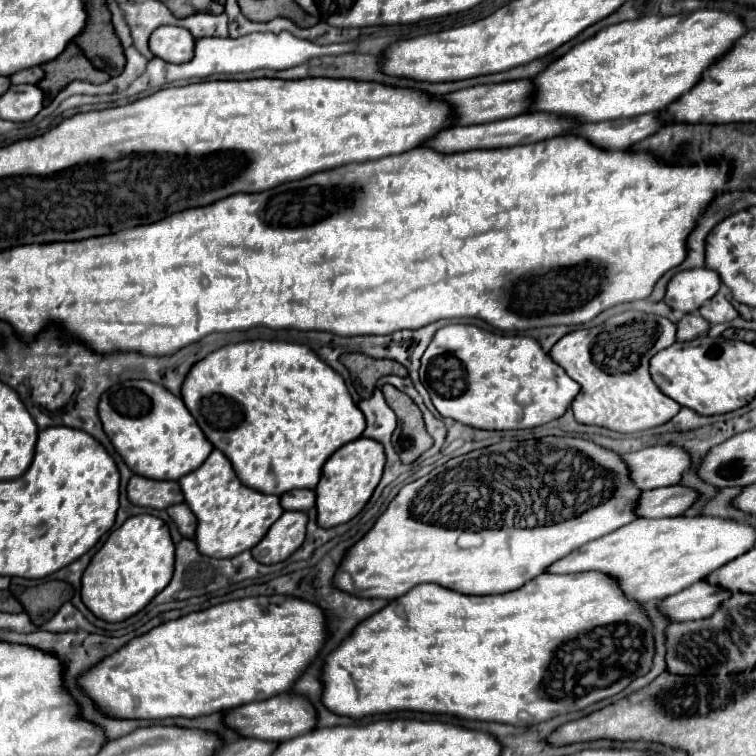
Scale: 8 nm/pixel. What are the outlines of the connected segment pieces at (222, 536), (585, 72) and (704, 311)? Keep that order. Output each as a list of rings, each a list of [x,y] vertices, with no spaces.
[[[213,450],[209,458],[181,480],[185,504],[197,518],[195,544],[197,550],[213,558],[233,558],[245,550],[251,550],[267,534],[269,526],[283,514],[277,496],[261,494],[243,486],[231,466],[231,462],[219,450]]]
[[[697,10],[667,18],[643,16],[603,28],[533,76],[541,96],[537,96],[537,110],[529,112],[563,116],[579,124],[659,112],[691,90],[703,70],[745,32],[747,26],[741,18],[721,10]]]
[[[715,294],[709,302],[705,302],[705,306],[701,306],[699,314],[703,318],[707,318],[711,324],[719,324],[719,322],[731,322],[737,318],[737,310],[731,306],[731,302],[721,296]]]

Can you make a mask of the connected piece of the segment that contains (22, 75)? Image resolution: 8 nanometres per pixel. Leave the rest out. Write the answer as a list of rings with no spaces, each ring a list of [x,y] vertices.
[[[33,66],[33,68],[25,68],[25,70],[19,70],[15,74],[9,76],[11,84],[37,84],[39,80],[43,78],[43,70],[39,66]]]

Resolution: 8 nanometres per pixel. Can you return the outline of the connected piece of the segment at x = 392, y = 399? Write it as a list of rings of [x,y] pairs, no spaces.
[[[391,384],[383,386],[387,404],[397,414],[397,428],[393,432],[393,448],[403,464],[415,462],[425,450],[433,446],[433,438],[425,430],[423,414],[417,404]]]

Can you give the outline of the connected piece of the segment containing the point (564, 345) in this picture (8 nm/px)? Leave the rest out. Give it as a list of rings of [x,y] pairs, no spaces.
[[[627,310],[611,316],[605,324],[573,330],[557,340],[549,356],[581,384],[581,392],[571,404],[575,420],[621,434],[633,434],[669,422],[681,406],[665,396],[651,380],[649,360],[675,342],[675,330],[675,324],[663,316]]]

